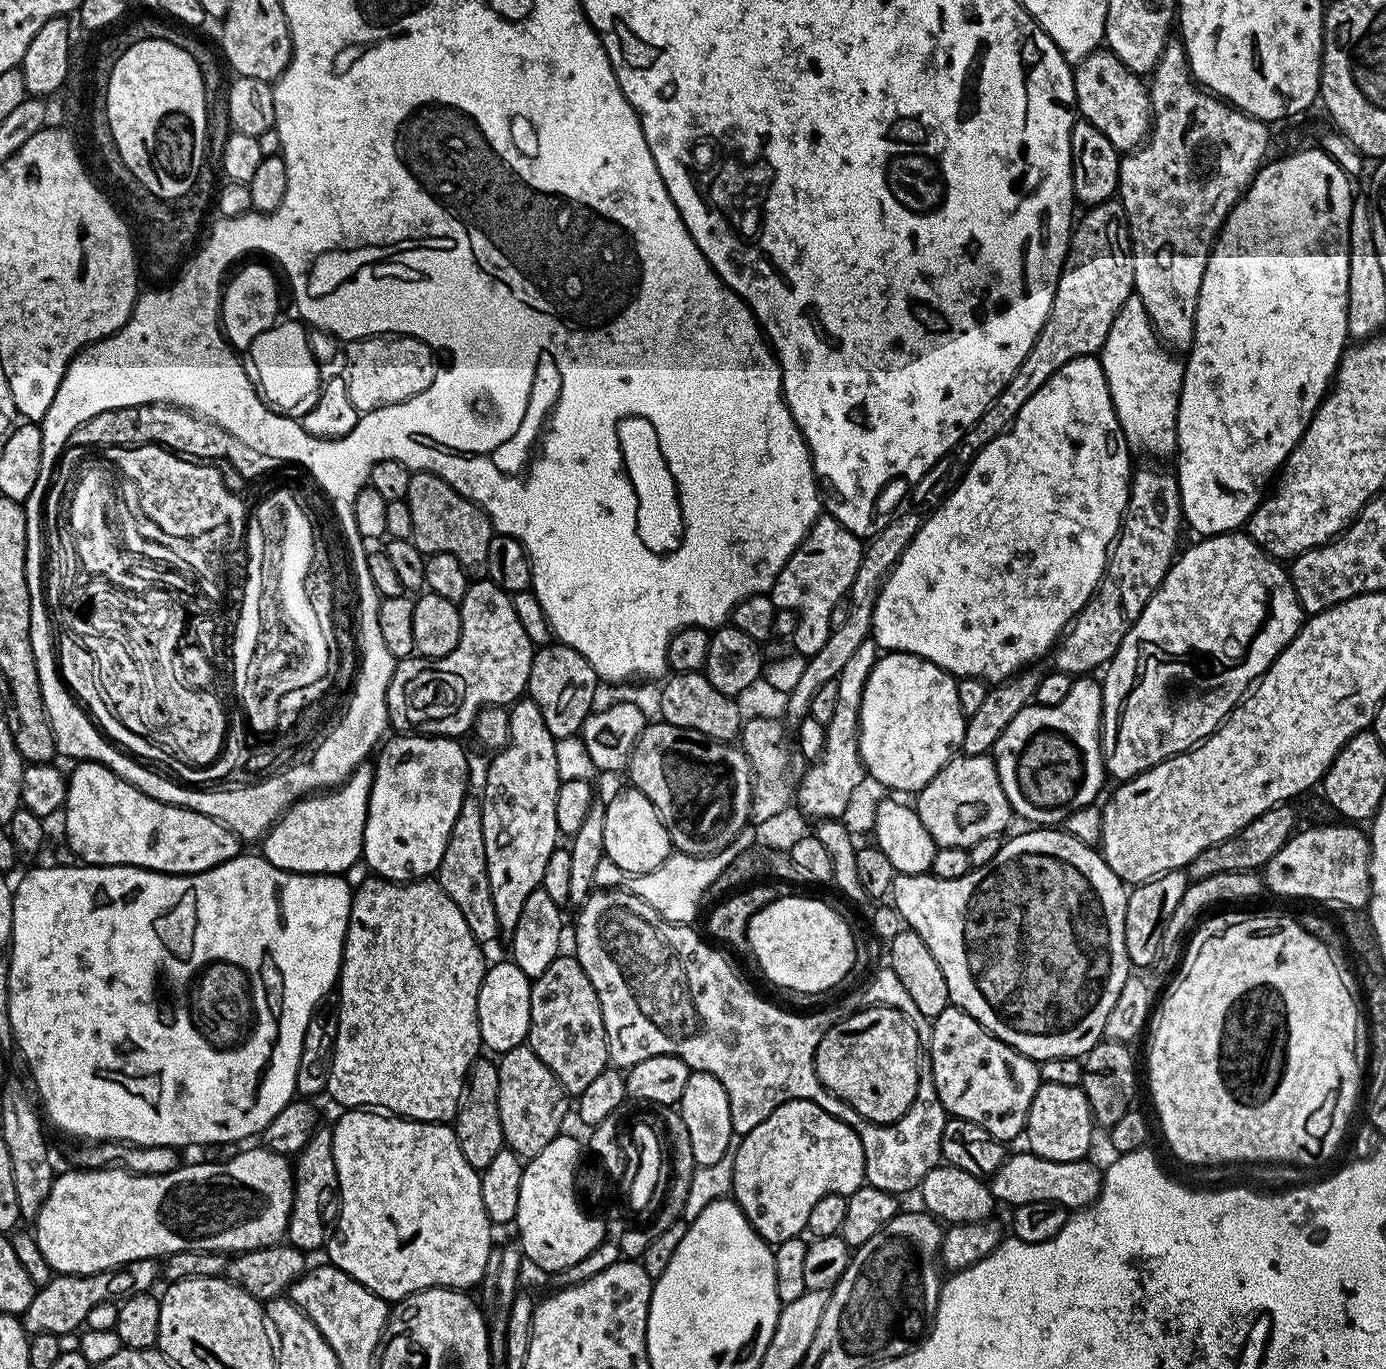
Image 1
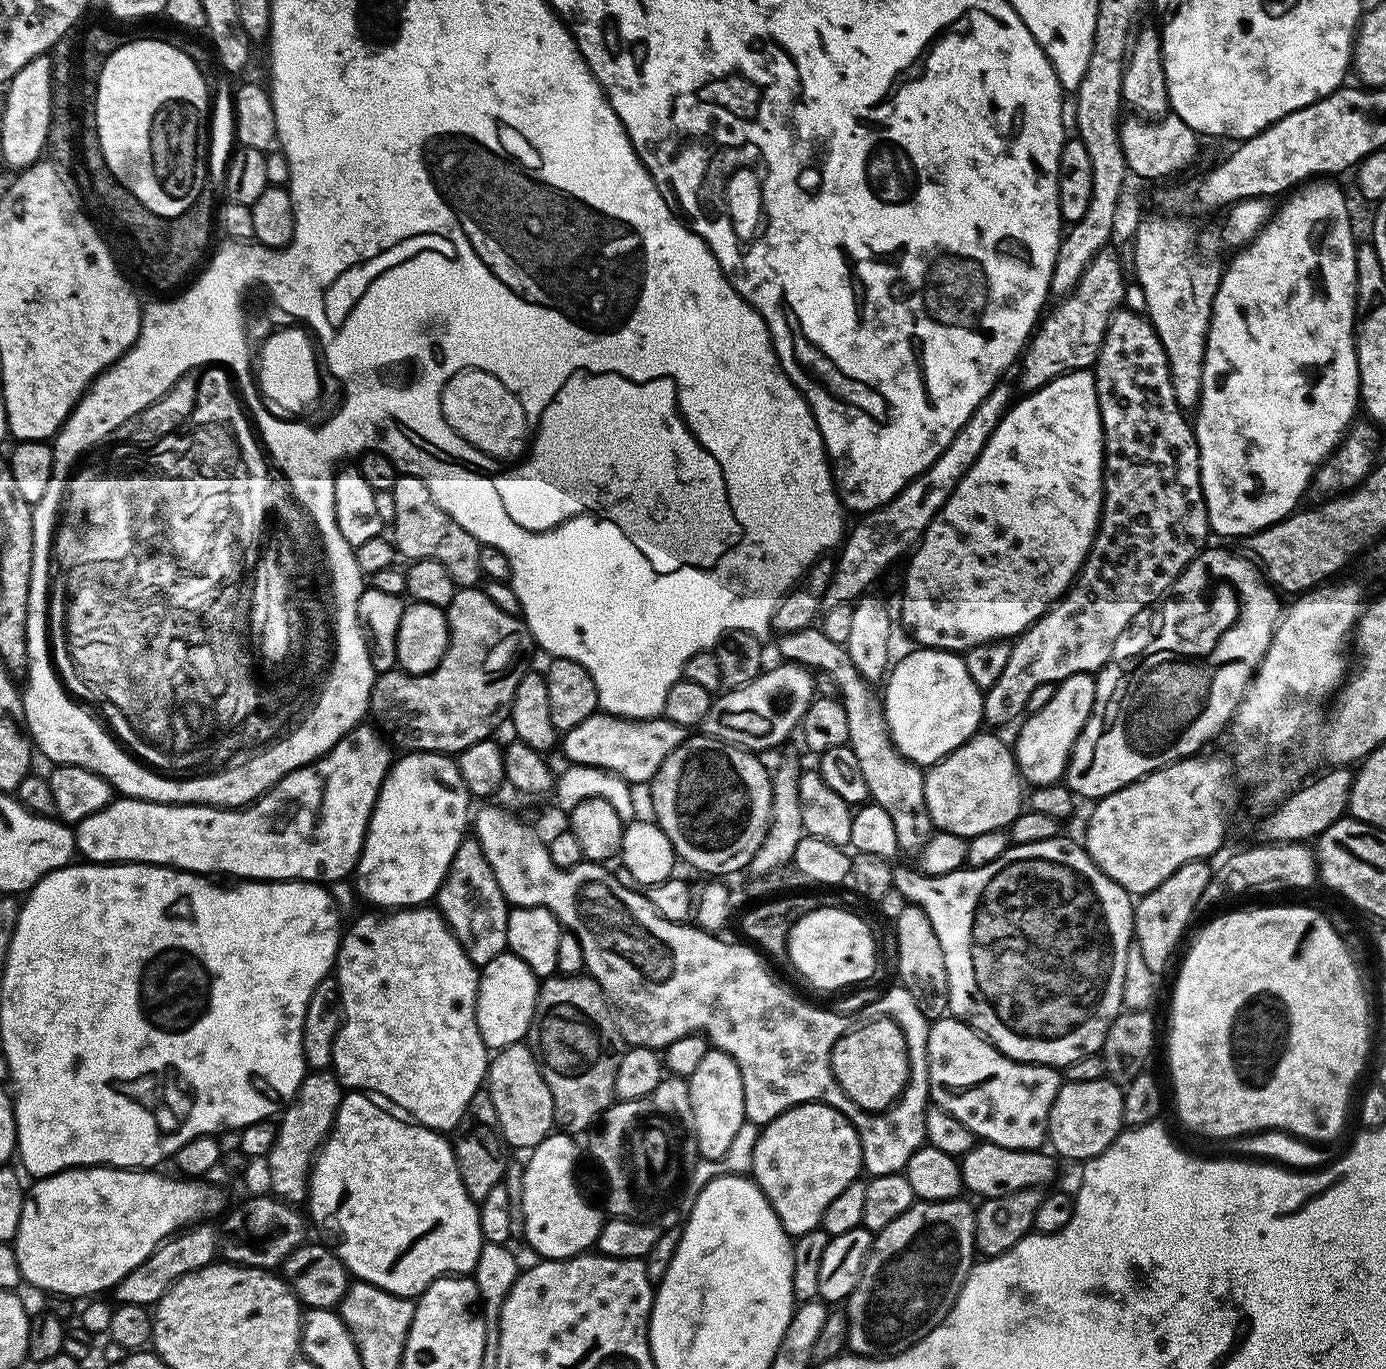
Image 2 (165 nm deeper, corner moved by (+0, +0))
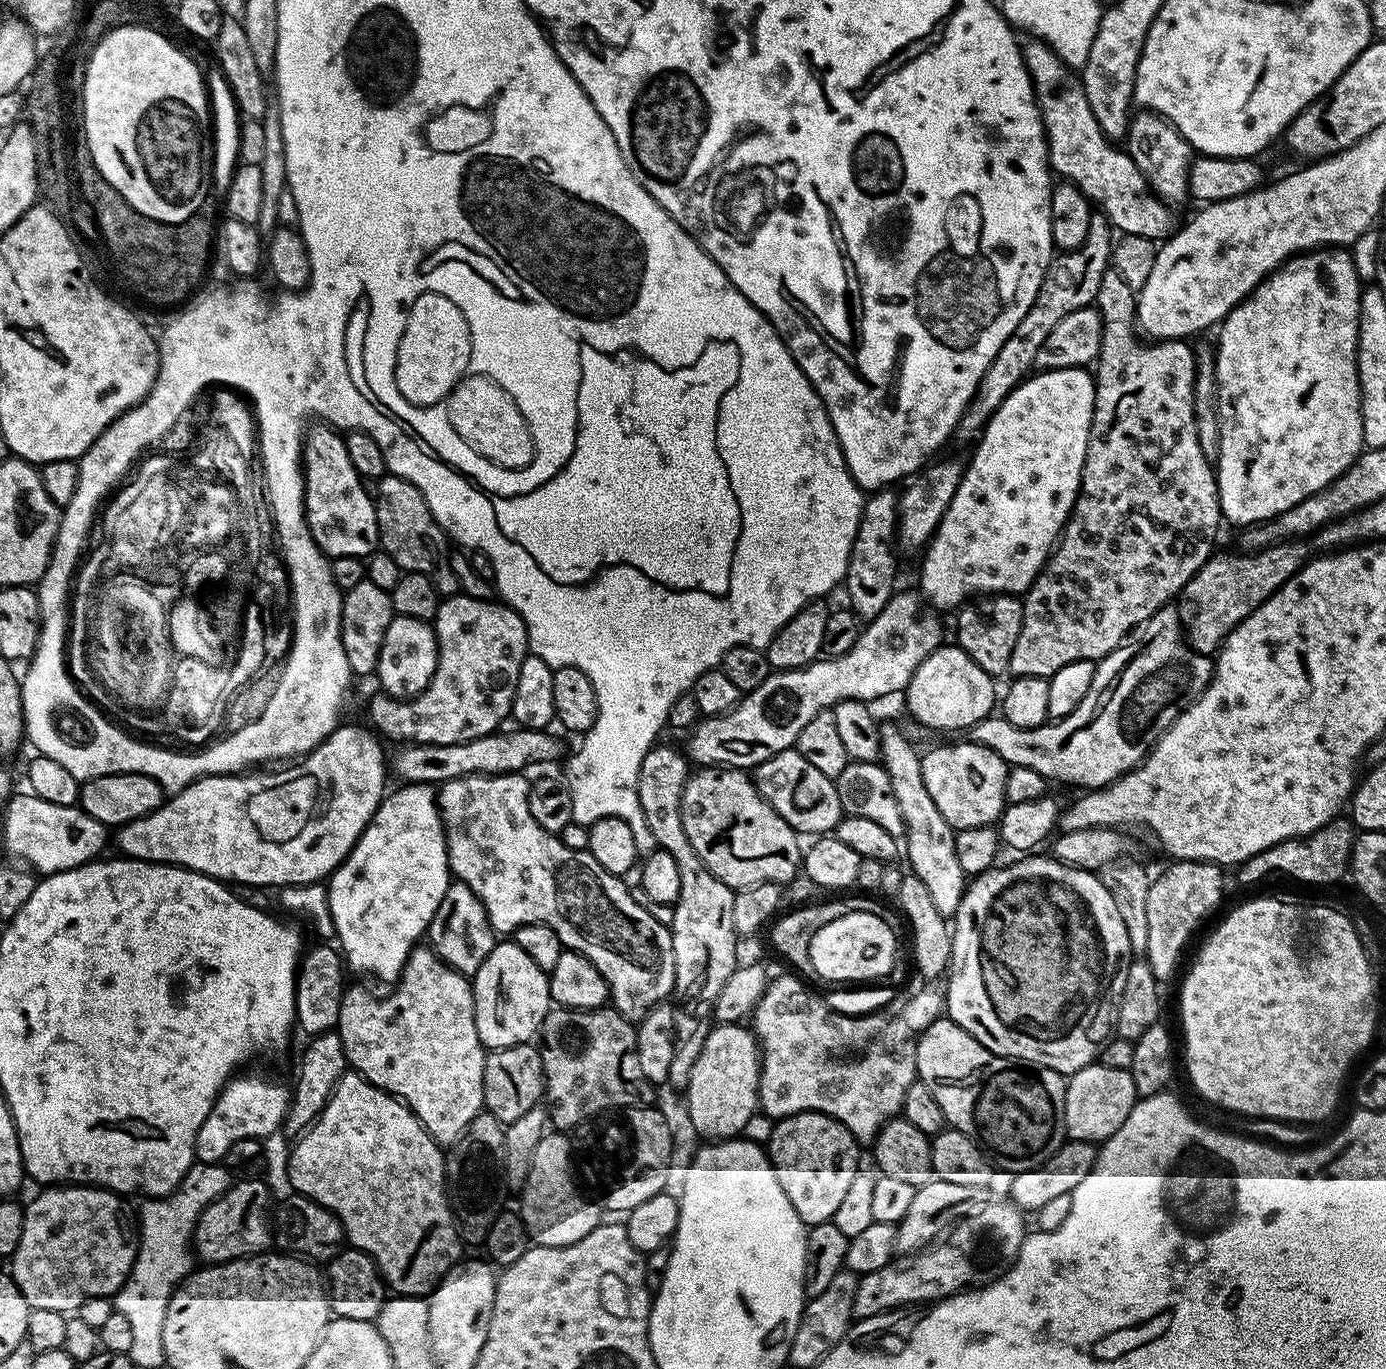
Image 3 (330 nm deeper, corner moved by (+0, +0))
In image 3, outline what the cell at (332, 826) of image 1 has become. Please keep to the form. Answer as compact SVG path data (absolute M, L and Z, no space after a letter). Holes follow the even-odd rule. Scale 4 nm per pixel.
M341 723L331 732L313 752L289 763L281 772L272 772L269 776L252 776L256 774L233 774L230 776L201 776L192 784L187 784L182 791L169 795L158 810L146 814L129 824L119 825L116 844L125 857L134 860L147 860L149 864L171 864L177 868L188 868L200 872L203 876L221 882L236 884L276 884L291 886L293 884L314 884L331 877L338 865L352 852L352 847L360 841L364 827L372 821L372 815L386 795L384 788L384 748L381 737L371 727L363 728L360 724Z

